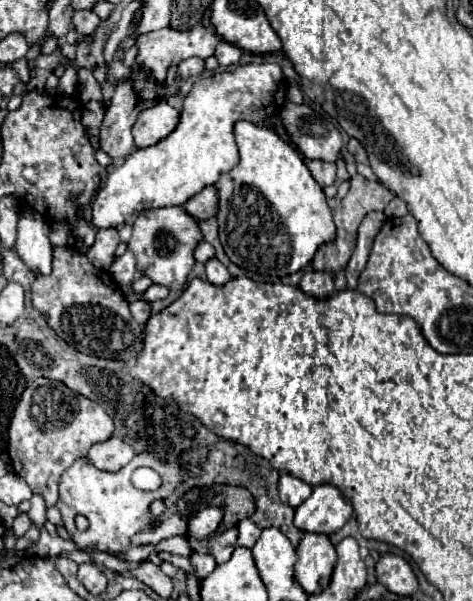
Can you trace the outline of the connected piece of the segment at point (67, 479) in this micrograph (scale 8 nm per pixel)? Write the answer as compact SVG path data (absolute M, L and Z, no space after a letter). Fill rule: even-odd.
M136 454L124 468L120 468L118 472L104 472L98 470L96 466L90 464L88 458L78 458L62 476L60 476L60 498L56 502L56 508L60 510L62 518L64 518L64 528L70 534L70 540L74 544L78 544L80 550L98 550L98 552L128 552L132 548L132 536L144 530L152 530L160 524L160 520L156 520L150 514L150 504L154 500L164 500L168 496L172 496L172 492L176 490L176 486L190 478L190 476L198 476L202 472L200 464L188 462L188 464L178 464L178 462L168 462L168 460L160 460L154 454ZM140 466L148 466L154 472L160 474L162 478L162 486L154 492L146 492L146 490L138 490L132 484L132 472ZM76 514L84 514L90 522L86 532L78 532L74 526L74 516Z

